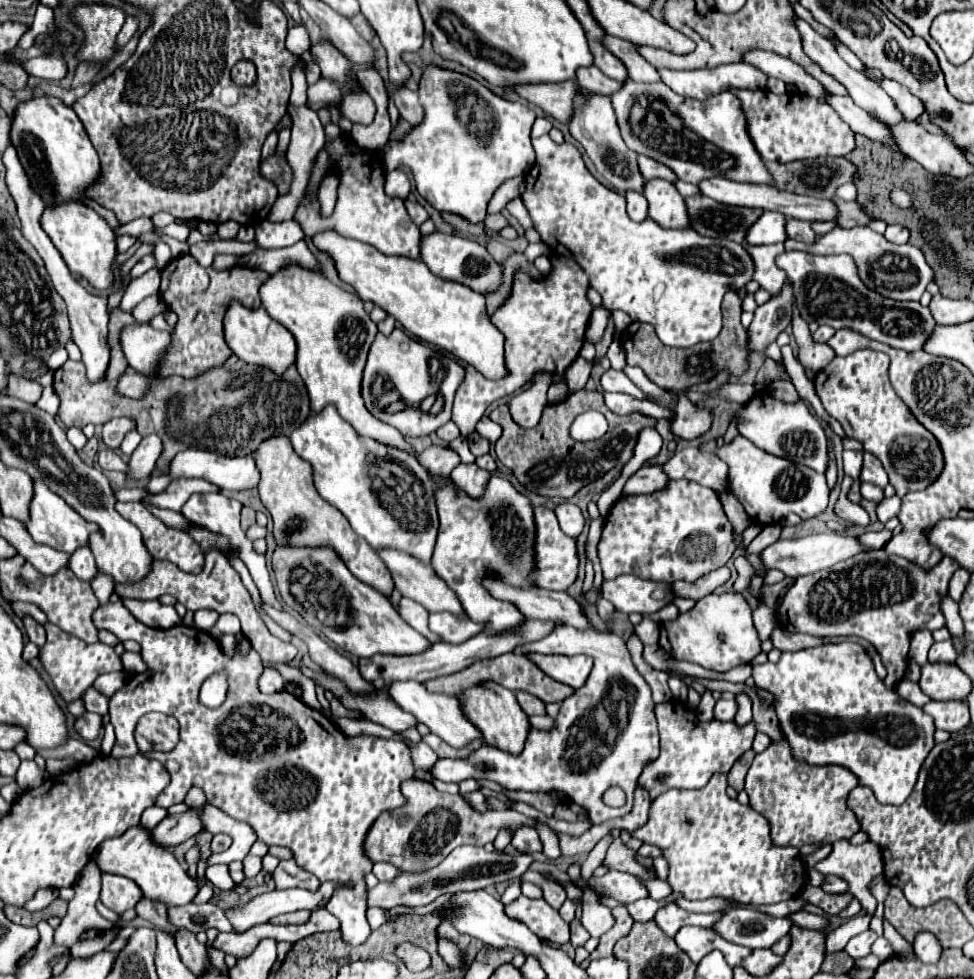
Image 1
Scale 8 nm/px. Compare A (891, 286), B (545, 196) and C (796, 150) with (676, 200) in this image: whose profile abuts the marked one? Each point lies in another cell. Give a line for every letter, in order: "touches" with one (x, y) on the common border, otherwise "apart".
A: apart
B: touches (666, 227)
C: apart

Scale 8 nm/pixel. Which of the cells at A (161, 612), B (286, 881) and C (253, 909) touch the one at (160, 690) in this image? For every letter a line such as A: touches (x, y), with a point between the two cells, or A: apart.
A: touches (143, 622)
B: touches (306, 870)
C: touches (332, 891)

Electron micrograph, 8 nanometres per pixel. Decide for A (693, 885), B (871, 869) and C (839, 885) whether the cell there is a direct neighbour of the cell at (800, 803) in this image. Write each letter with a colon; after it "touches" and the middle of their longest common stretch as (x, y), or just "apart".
A: touches (769, 829)
B: touches (840, 839)
C: apart

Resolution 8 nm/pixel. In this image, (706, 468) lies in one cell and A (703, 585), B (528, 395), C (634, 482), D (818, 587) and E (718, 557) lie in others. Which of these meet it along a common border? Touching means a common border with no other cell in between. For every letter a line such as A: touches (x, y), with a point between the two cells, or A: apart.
A: apart
B: apart
C: touches (664, 472)
D: apart
E: touches (695, 481)

